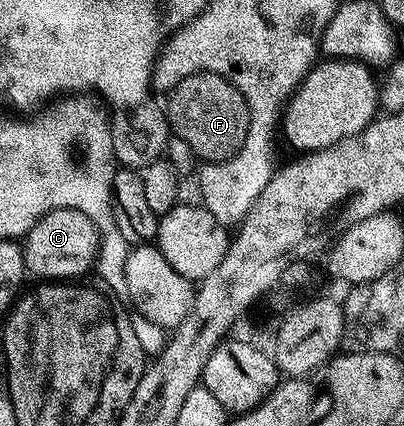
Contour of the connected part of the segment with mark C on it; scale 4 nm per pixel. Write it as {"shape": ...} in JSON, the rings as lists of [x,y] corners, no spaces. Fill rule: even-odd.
{"shape":[[[54,208],[52,212],[47,212],[43,217],[41,217],[32,228],[27,232],[26,236],[22,237],[21,240],[21,247],[23,249],[23,267],[26,269],[28,273],[31,272],[35,276],[35,278],[42,278],[44,281],[47,282],[67,282],[70,281],[72,278],[79,278],[83,271],[86,270],[87,267],[90,266],[91,263],[96,263],[97,260],[97,253],[100,251],[101,248],[101,234],[95,228],[95,224],[91,219],[89,219],[85,214],[81,214],[81,210],[73,210],[72,208]]]}

